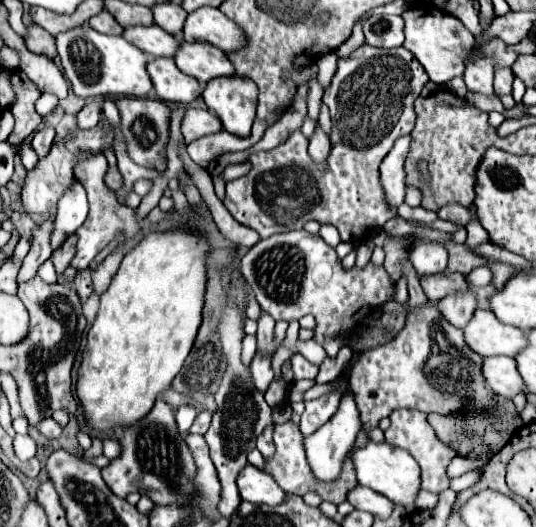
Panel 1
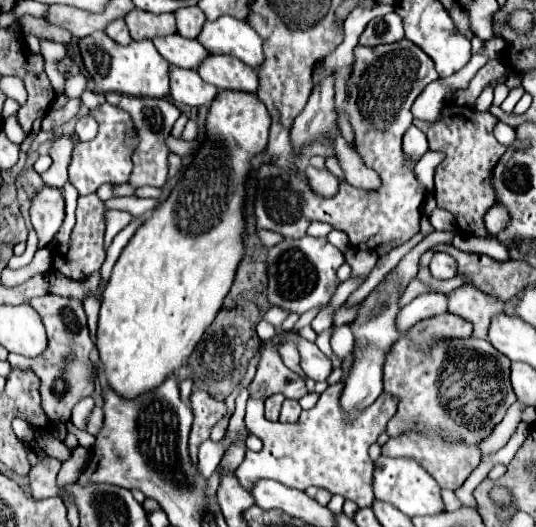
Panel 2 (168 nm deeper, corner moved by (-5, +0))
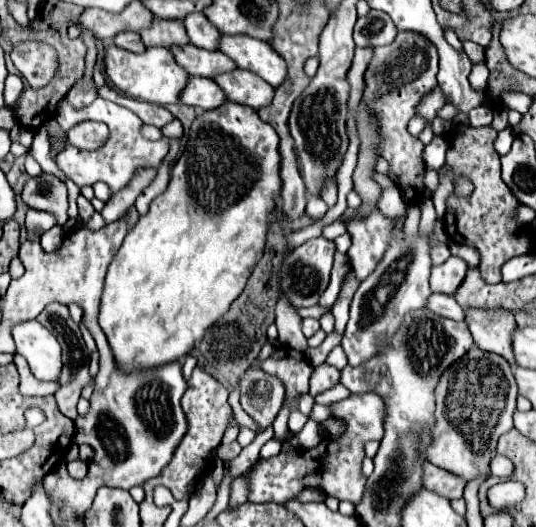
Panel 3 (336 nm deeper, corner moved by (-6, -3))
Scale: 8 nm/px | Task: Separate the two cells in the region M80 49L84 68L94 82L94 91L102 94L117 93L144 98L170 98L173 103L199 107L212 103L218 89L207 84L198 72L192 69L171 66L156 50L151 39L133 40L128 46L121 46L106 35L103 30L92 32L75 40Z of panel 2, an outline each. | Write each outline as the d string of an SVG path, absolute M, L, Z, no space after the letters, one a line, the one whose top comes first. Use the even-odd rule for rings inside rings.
M97 30L75 42L84 60L84 68L94 82L94 91L102 94L144 96L144 98L169 98L171 64L160 56L151 39L133 40L128 46L121 46L111 40L105 31Z
M176 66L169 69L169 85L170 100L191 107L212 103L218 94L216 86L207 84L196 70Z

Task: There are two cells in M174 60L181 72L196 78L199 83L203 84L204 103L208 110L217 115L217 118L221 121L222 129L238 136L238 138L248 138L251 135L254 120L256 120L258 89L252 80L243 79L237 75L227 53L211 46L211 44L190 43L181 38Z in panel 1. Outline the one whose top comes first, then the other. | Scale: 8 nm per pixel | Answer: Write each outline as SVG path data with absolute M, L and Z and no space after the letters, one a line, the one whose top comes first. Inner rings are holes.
M181 38L174 60L181 72L196 78L202 84L237 75L227 53L203 42L190 43Z
M236 75L210 80L203 87L204 103L217 115L222 129L238 138L248 138L258 105L258 89L252 80Z

